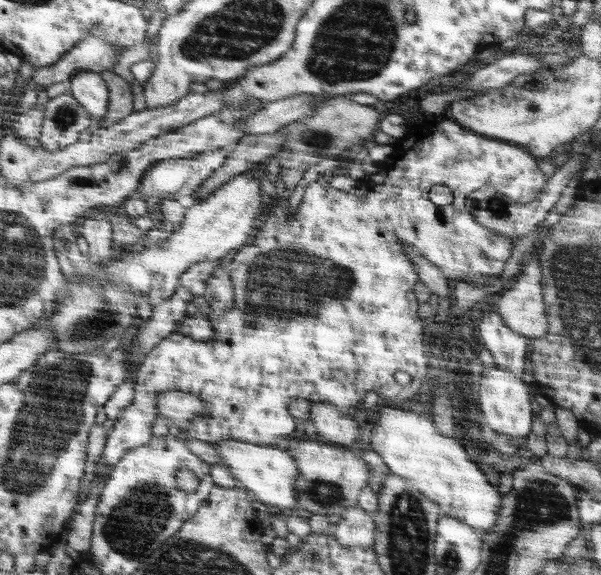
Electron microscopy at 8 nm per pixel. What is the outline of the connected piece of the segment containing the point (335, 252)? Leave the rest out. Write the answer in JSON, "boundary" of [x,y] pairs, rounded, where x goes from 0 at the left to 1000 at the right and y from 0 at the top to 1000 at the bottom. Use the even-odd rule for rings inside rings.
{"boundary":[[[732,210],[732,214],[710,217],[710,212],[700,216],[696,223],[687,224],[677,237],[666,243],[664,250],[657,256],[656,268],[646,275],[639,290],[632,299],[616,311],[606,311],[601,318],[584,327],[581,332],[571,332],[554,325],[542,327],[532,323],[529,315],[517,317],[509,323],[506,341],[496,357],[493,367],[483,370],[479,348],[463,344],[449,357],[449,367],[443,372],[441,383],[424,407],[419,426],[411,426],[408,431],[396,431],[386,449],[378,452],[374,463],[381,470],[388,487],[389,504],[389,527],[388,536],[378,543],[361,546],[353,537],[341,550],[354,569],[354,588],[346,593],[333,593],[319,590],[309,583],[303,583],[296,576],[286,577],[280,586],[260,598],[260,603],[250,614],[241,617],[241,624],[226,640],[223,647],[225,659],[221,661],[223,683],[221,696],[213,708],[208,708],[200,720],[200,725],[191,732],[186,748],[180,751],[173,783],[170,783],[170,797],[163,800],[160,810],[160,828],[150,838],[146,852],[143,852],[143,864],[150,861],[150,850],[156,847],[156,837],[170,833],[180,819],[186,819],[190,809],[201,802],[201,797],[216,783],[243,774],[251,765],[253,739],[268,727],[261,713],[261,690],[271,680],[304,680],[314,685],[323,685],[326,690],[336,692],[341,704],[341,718],[338,725],[329,725],[324,732],[318,732],[309,753],[314,760],[334,763],[346,770],[359,770],[369,765],[393,765],[404,769],[416,769],[426,774],[456,774],[461,762],[471,757],[484,760],[489,755],[493,732],[488,720],[481,717],[481,704],[489,696],[517,696],[519,699],[549,701],[567,711],[571,718],[586,715],[596,704],[599,694],[607,690],[612,680],[627,680],[632,701],[642,704],[659,704],[666,708],[669,697],[677,697],[681,690],[694,687],[696,677],[702,673],[709,649],[722,638],[729,647],[729,654],[742,656],[742,652],[759,652],[759,638],[762,638],[762,621],[769,614],[779,614],[779,607],[785,614],[797,614],[804,607],[799,584],[769,583],[765,569],[722,569],[722,537],[709,537],[705,541],[705,553],[699,555],[692,548],[696,537],[696,522],[692,511],[687,508],[689,494],[699,490],[699,482],[687,468],[682,449],[676,445],[674,433],[667,431],[669,424],[687,426],[696,435],[696,443],[705,447],[712,457],[725,459],[739,482],[744,482],[750,494],[760,487],[785,489],[795,496],[814,496],[820,490],[819,482],[812,478],[829,478],[839,464],[839,454],[849,447],[849,424],[854,417],[840,409],[834,409],[827,402],[819,402],[804,391],[795,391],[785,377],[785,370],[775,365],[775,350],[780,341],[800,325],[820,325],[822,329],[835,334],[837,339],[847,343],[855,351],[879,353],[880,350],[892,348],[900,334],[905,332],[907,320],[912,318],[912,308],[905,301],[895,297],[889,273],[882,270],[880,259],[875,254],[865,254],[854,247],[844,247],[829,240],[815,240],[804,237],[804,233],[789,231],[787,226],[779,226],[772,219],[765,219],[760,212]],[[722,322],[742,322],[754,336],[754,351],[747,357],[724,357],[714,344],[715,325]],[[669,643],[679,649],[684,656],[684,664],[677,670],[667,670],[656,661],[656,649]]]}

